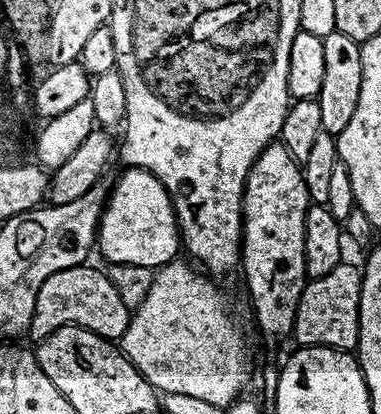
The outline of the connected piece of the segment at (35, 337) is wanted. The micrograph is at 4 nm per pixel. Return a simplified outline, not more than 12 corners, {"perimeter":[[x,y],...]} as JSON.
{"perimeter":[[90,263],[44,279],[28,337],[79,325],[120,339],[131,306]]}

